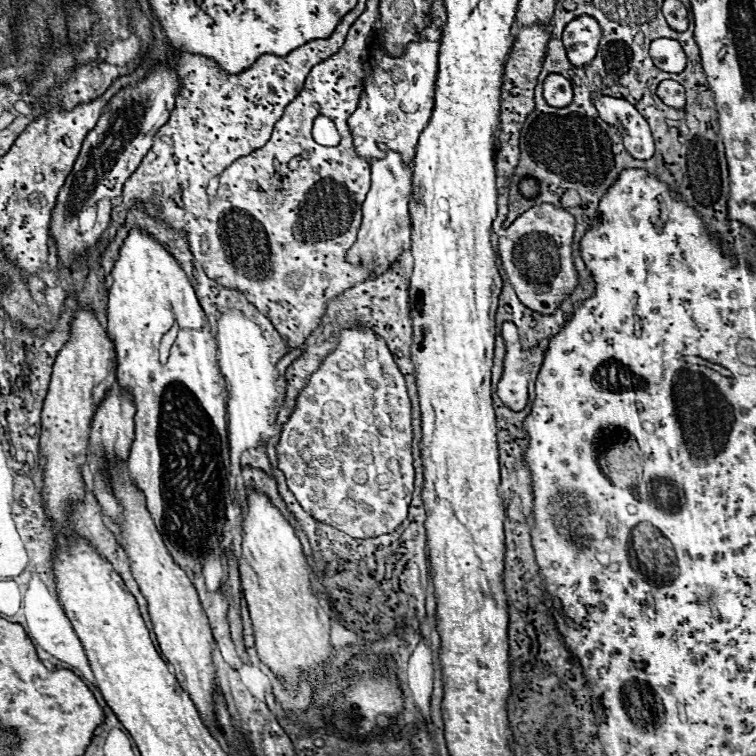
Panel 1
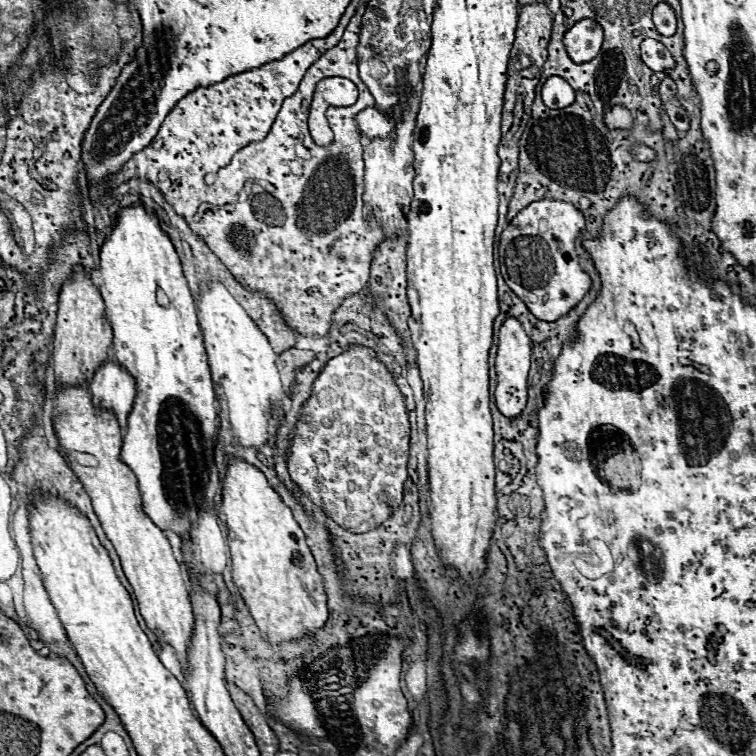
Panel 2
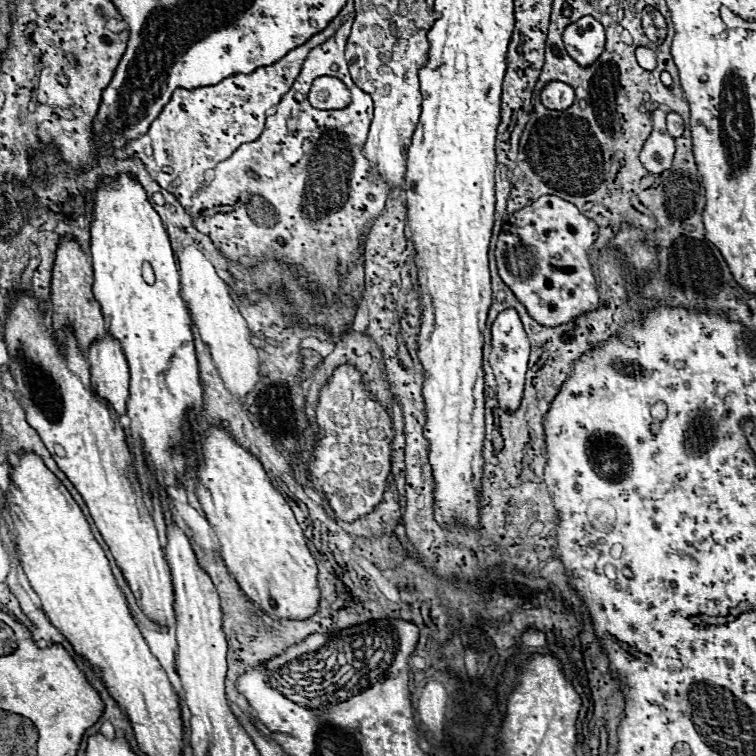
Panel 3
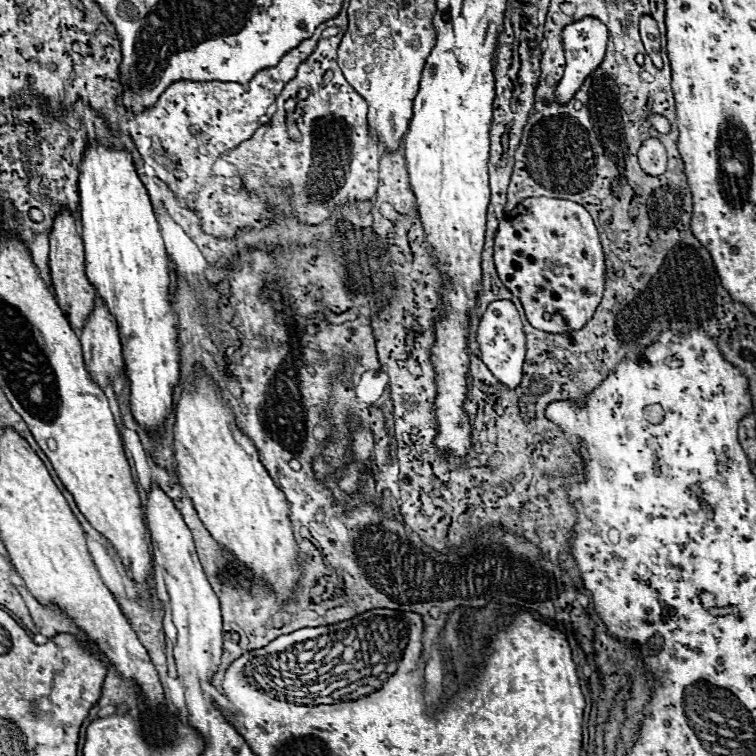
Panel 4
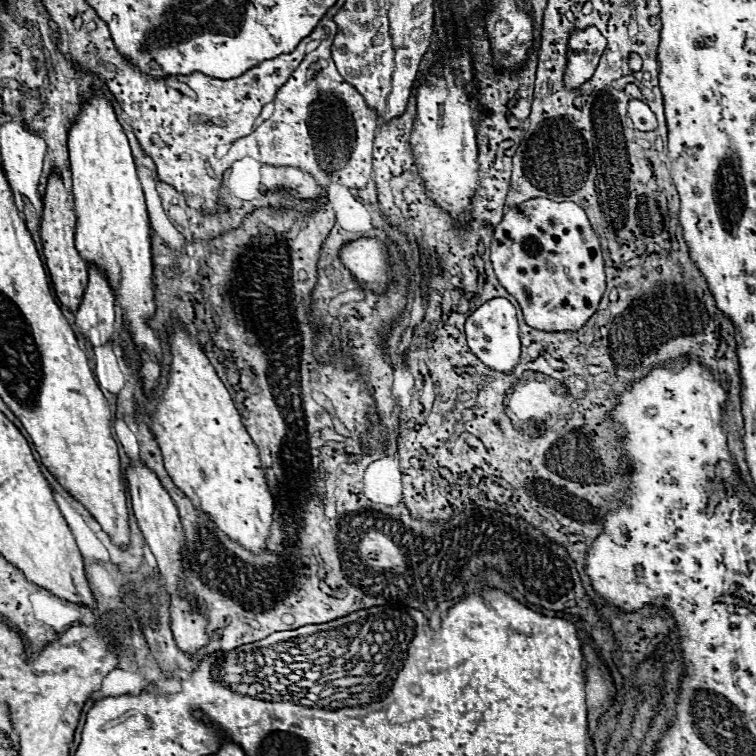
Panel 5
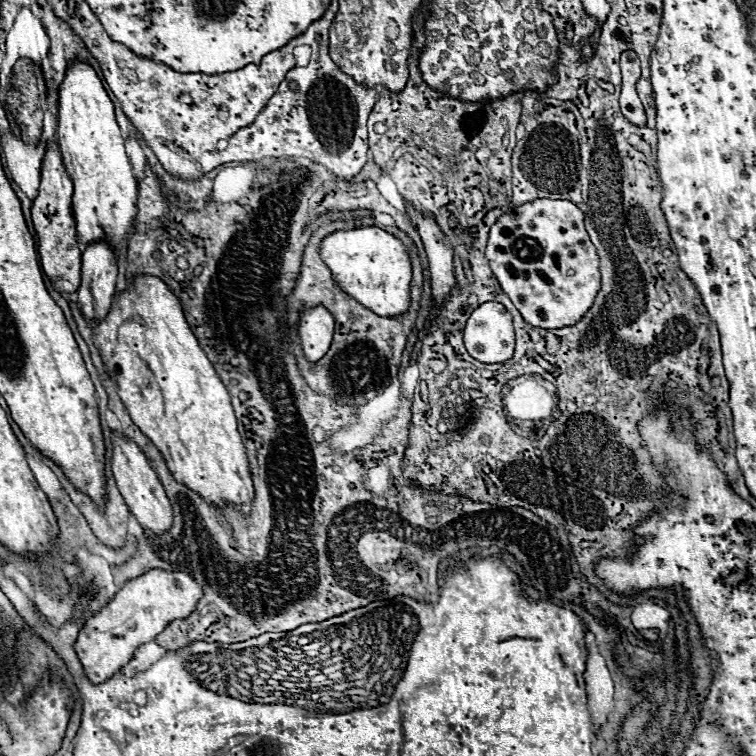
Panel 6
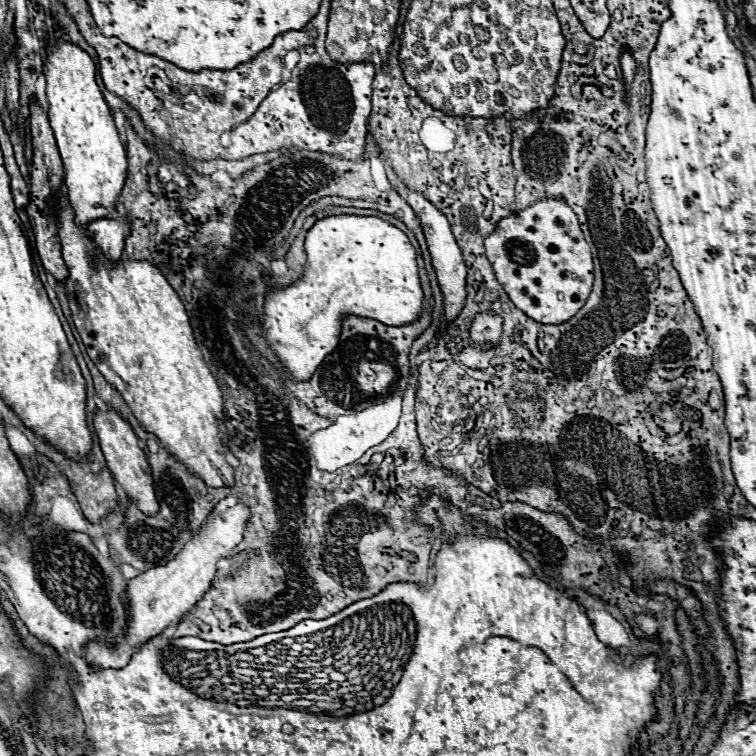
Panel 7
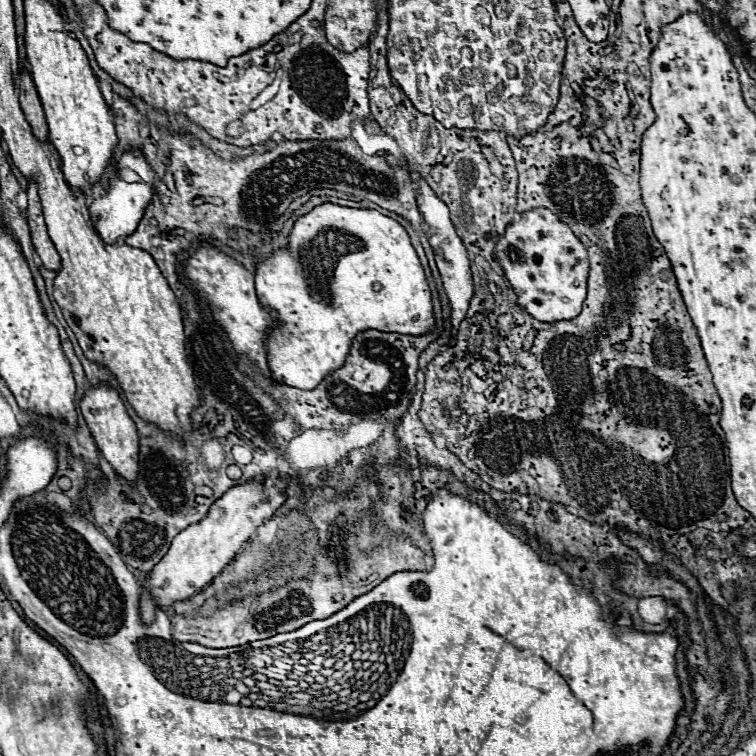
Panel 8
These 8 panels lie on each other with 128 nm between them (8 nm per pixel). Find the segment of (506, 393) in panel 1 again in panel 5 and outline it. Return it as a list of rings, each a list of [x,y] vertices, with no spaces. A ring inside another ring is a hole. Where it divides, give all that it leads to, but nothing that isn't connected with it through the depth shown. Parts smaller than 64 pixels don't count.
[[[492,298],[484,302],[466,320],[466,338],[470,350],[492,370],[512,374],[520,360],[520,330],[516,320],[516,310],[506,298]]]

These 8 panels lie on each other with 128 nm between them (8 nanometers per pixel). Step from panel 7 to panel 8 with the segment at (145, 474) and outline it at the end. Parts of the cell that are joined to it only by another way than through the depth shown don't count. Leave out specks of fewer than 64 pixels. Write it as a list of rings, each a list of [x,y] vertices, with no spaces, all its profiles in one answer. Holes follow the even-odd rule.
[[[92,386],[80,400],[80,410],[104,458],[122,478],[134,482],[138,478],[138,432],[120,396],[110,386]]]

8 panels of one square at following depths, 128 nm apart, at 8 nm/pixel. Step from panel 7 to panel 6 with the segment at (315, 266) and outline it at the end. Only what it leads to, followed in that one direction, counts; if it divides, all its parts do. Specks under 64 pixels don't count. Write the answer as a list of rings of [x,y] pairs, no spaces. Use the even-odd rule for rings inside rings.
[[[382,228],[338,230],[322,240],[322,260],[334,272],[340,288],[378,316],[398,316],[410,306],[412,268],[404,244]],[[316,306],[312,310],[302,312],[298,324],[298,336],[306,360],[310,362],[320,360],[328,352],[332,332],[334,332],[334,318],[330,316],[330,312],[326,312],[326,308]]]

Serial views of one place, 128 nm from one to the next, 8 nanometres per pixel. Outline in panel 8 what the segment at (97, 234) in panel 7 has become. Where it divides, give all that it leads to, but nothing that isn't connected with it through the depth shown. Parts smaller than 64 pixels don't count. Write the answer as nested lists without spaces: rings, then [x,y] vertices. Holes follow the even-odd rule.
[[[134,150],[134,152],[126,152],[120,156],[118,160],[120,166],[134,170],[140,176],[140,182],[122,182],[118,178],[110,180],[110,188],[106,190],[106,194],[102,198],[98,198],[92,206],[90,206],[90,214],[94,220],[94,226],[100,234],[100,238],[108,244],[116,244],[120,238],[130,236],[136,228],[138,222],[146,210],[146,206],[152,202],[152,198],[156,196],[156,188],[154,188],[154,170],[150,168],[150,164],[146,162],[146,158]]]

